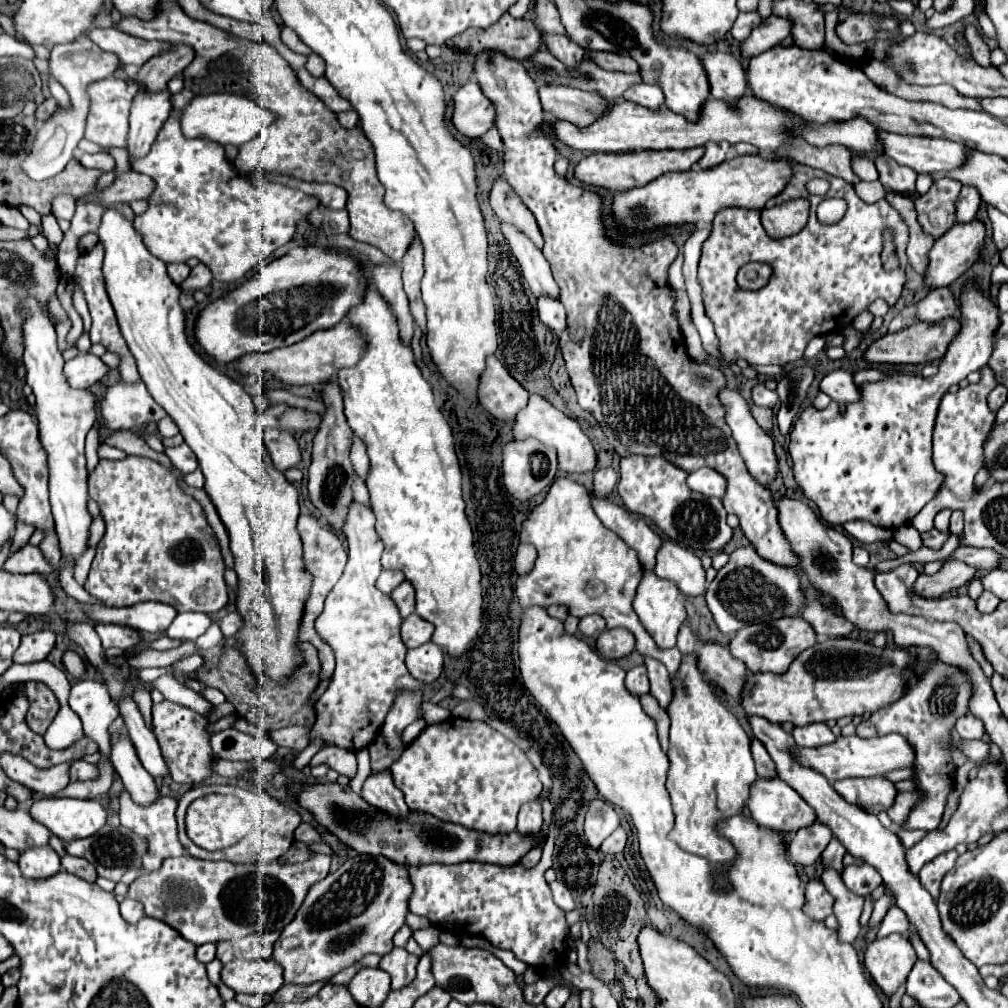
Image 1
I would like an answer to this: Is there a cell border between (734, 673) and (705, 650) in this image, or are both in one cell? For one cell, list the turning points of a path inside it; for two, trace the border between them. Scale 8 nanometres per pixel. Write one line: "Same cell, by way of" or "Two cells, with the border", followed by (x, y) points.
Same cell, by way of (731, 676)

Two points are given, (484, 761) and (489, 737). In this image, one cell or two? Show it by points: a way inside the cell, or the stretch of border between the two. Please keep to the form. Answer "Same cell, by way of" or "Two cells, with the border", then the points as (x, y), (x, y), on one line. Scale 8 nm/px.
Same cell, by way of (490, 751)

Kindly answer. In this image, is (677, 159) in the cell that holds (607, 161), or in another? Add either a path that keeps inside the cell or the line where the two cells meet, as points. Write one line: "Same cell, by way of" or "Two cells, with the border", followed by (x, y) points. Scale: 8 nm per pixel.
Same cell, by way of (643, 166)

